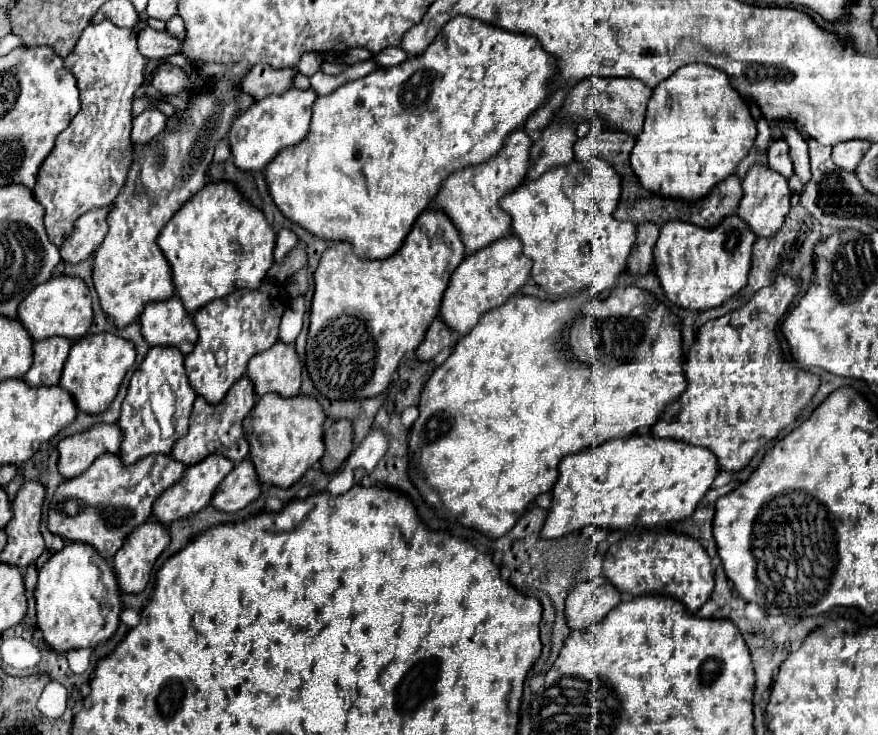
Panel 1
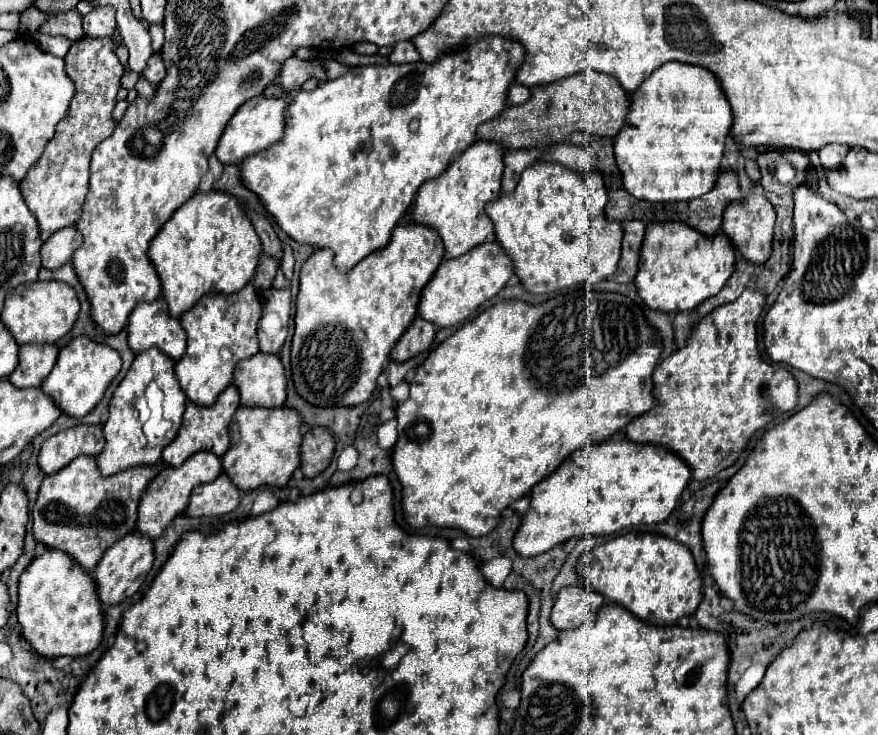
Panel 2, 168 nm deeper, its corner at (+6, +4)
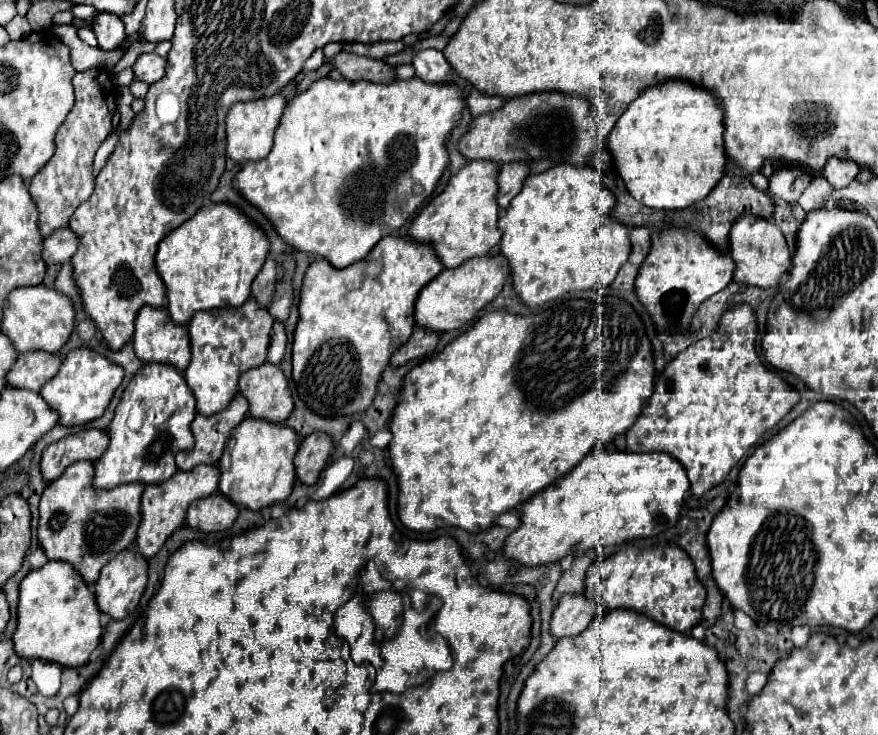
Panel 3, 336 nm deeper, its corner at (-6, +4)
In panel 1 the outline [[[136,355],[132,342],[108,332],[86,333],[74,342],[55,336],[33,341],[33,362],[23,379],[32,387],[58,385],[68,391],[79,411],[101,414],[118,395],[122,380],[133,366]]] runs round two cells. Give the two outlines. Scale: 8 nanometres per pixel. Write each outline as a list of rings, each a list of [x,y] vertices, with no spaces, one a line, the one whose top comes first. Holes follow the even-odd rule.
[[[108,332],[86,333],[83,338],[72,342],[58,386],[68,391],[79,411],[101,414],[118,395],[122,380],[133,366],[136,355],[134,344],[129,340]]]
[[[60,336],[33,341],[33,362],[23,376],[24,382],[32,387],[58,385],[72,342]]]

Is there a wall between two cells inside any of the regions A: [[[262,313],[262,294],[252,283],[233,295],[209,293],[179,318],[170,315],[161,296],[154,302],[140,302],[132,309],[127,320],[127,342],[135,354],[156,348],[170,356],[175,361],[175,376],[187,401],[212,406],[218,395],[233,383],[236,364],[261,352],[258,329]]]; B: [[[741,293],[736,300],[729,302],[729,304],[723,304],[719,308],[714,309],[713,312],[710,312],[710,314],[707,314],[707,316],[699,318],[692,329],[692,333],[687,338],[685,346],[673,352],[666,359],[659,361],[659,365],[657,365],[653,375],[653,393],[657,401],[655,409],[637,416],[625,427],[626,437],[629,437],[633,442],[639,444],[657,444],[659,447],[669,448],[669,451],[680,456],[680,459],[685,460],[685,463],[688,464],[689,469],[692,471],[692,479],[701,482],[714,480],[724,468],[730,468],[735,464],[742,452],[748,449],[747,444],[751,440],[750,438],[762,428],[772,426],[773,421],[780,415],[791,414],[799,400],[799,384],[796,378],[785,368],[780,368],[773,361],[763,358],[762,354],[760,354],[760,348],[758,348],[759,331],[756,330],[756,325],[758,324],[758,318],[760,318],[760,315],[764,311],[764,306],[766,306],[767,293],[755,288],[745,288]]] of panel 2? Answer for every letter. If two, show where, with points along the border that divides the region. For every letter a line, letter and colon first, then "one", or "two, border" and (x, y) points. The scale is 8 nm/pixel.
A: two, border (179, 318), (186, 336), (186, 347), (184, 353), (175, 361)
B: one

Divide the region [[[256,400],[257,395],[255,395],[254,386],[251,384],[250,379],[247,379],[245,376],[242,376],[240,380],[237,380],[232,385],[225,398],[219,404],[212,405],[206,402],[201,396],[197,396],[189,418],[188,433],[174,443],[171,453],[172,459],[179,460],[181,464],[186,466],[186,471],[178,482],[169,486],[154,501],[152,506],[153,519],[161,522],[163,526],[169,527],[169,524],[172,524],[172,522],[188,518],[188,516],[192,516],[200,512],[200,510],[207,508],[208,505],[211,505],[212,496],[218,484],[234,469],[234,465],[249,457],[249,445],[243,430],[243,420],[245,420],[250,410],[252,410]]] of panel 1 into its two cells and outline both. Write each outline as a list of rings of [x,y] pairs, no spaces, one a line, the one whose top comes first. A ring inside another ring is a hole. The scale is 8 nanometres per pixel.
[[[245,376],[232,385],[219,404],[212,405],[201,396],[197,396],[189,418],[188,433],[174,443],[172,459],[179,460],[186,467],[198,464],[213,454],[224,456],[234,465],[242,462],[249,457],[249,445],[243,430],[243,420],[252,410],[256,400],[254,386]]]
[[[218,454],[210,455],[205,460],[198,462],[198,464],[193,464],[193,466],[187,466],[182,478],[164,490],[160,497],[154,501],[152,518],[156,519],[157,522],[161,522],[163,526],[169,527],[172,522],[188,518],[188,516],[207,508],[208,505],[211,505],[215,488],[228,476],[232,469],[234,469],[234,464],[231,460]]]

